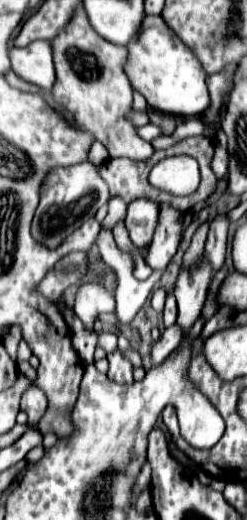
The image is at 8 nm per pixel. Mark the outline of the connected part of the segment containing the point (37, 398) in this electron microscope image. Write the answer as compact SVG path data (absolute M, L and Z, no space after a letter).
M32 386L32 388L28 388L28 390L24 392L20 410L28 414L28 424L36 424L36 422L42 418L44 410L46 410L46 404L48 404L48 402L46 402L46 396L42 394L42 390L38 390L38 388Z

